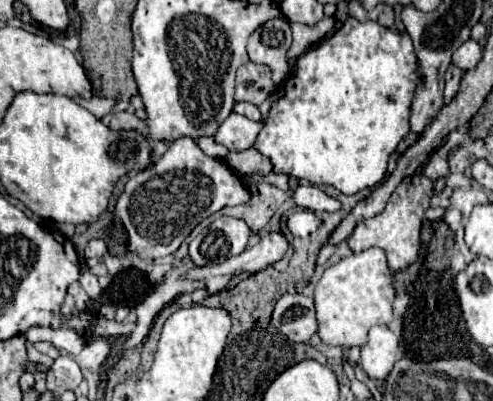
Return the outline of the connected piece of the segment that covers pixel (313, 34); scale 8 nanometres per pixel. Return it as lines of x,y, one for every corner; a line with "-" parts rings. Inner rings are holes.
325,17
315,27
307,27
307,25
301,25
301,23
291,23
293,45
289,49
289,61
295,61
307,49
311,49
315,43
319,43
333,29
333,25
335,25
333,17

